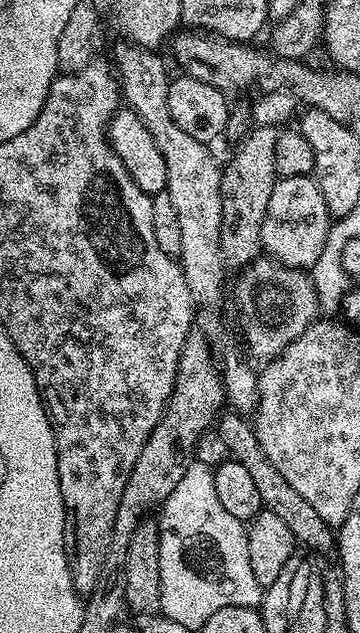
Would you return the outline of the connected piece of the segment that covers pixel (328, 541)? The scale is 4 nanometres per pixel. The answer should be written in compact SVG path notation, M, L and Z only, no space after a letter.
M235 412L222 413L217 422L217 431L229 450L229 456L234 461L241 463L243 468L250 473L255 489L259 492L262 507L275 512L275 516L279 516L287 523L287 528L291 528L294 543L301 545L302 542L307 549L314 550L317 554L325 554L328 550L330 553L335 546L334 527L325 523L323 516L319 516L319 512L315 512L315 508L311 508L311 504L307 504L307 500L303 500L303 496L299 496L299 492L295 492L295 488L291 488L291 484L287 484L287 480L279 476L275 466L260 448L252 425L242 418L244 418L242 415Z

